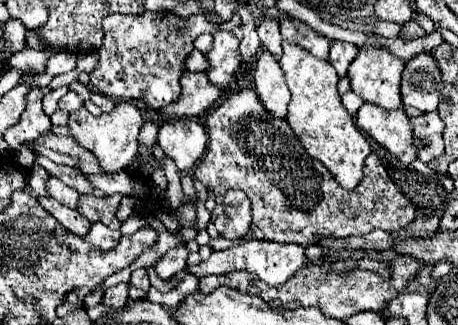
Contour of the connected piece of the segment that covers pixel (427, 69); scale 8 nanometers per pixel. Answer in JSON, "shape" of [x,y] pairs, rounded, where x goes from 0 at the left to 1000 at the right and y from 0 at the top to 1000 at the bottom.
{"shape":[[[934,154],[913,160],[882,209],[878,228],[878,320],[904,326],[921,345],[956,332],[965,277],[965,228],[952,185]]]}

